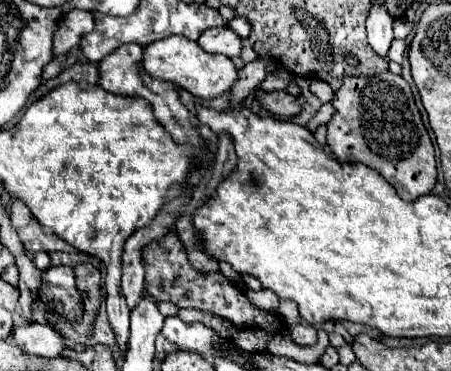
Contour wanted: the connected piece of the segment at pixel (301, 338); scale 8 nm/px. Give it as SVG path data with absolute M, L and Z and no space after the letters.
M296 324L290 328L290 336L300 346L314 346L316 344L316 330L310 324Z

